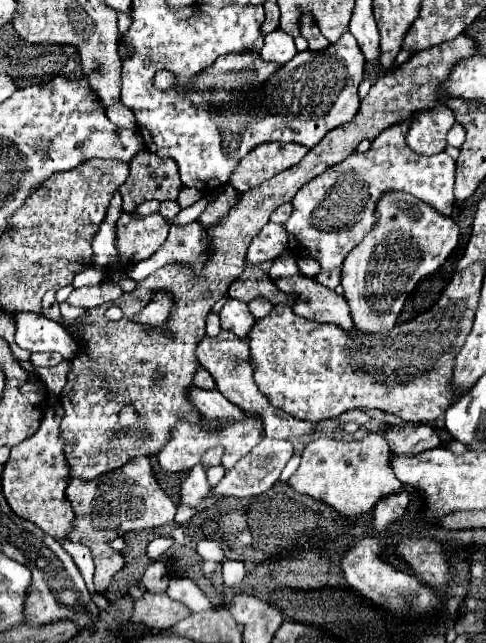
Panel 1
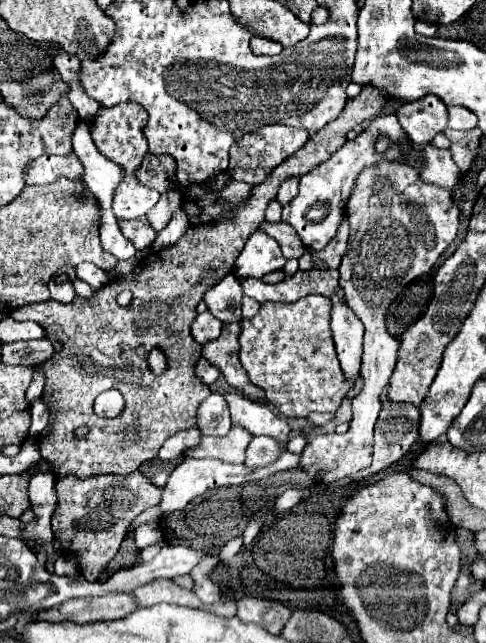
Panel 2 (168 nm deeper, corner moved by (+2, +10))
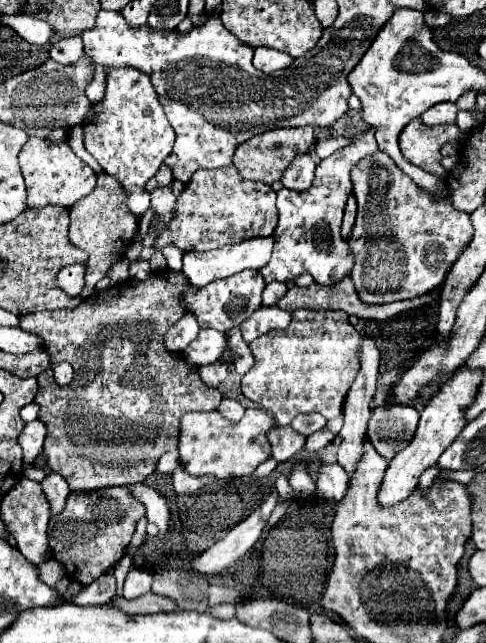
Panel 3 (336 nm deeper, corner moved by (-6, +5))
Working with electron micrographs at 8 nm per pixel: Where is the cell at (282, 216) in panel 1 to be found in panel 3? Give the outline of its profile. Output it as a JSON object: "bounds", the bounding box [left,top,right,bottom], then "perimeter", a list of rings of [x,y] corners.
{"bounds":[282,151,316,191],"perimeter":[[[308,151],[308,153],[296,155],[282,175],[284,187],[292,191],[306,191],[314,179],[314,167],[316,167],[314,153]]]}

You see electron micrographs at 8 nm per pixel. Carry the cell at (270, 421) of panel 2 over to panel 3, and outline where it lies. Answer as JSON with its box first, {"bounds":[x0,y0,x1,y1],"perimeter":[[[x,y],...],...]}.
{"bounds":[268,427,306,461],"perimeter":[[[276,427],[274,431],[270,431],[268,439],[272,445],[272,457],[276,461],[288,461],[306,443],[306,437],[296,433],[292,427]]]}

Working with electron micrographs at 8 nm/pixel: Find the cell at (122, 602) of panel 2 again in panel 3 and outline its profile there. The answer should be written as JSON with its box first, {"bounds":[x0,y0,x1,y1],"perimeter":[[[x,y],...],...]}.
{"bounds":[114,593,178,613],"perimeter":[[[146,593],[138,599],[126,601],[124,597],[114,599],[114,603],[124,611],[124,613],[172,613],[178,611],[178,605],[174,599],[164,597],[164,595],[154,595],[154,593]]]}

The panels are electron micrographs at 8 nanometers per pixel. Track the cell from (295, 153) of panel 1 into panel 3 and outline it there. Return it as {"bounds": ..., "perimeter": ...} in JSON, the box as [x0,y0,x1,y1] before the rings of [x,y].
{"bounds":[232,125,314,185],"perimeter":[[[304,125],[304,127],[284,127],[284,129],[272,129],[260,135],[254,135],[252,139],[248,139],[246,143],[242,143],[232,157],[234,167],[240,171],[240,175],[244,179],[254,179],[254,181],[262,181],[266,185],[272,185],[274,181],[280,179],[280,175],[284,173],[284,169],[288,167],[290,159],[296,157],[300,151],[310,151],[310,147],[314,145],[314,129],[312,125]]]}

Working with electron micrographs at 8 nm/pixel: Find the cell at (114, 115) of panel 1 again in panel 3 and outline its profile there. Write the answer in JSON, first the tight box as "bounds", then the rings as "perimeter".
{"bounds":[50,37,84,63],"perimeter":[[[66,37],[60,39],[56,43],[52,43],[50,47],[50,57],[58,63],[76,63],[76,59],[80,59],[80,55],[84,53],[80,37]]]}

